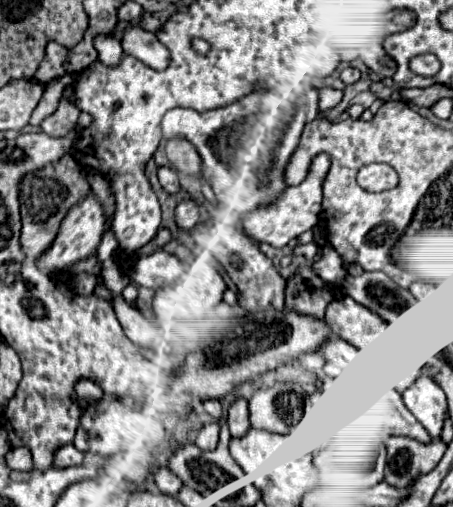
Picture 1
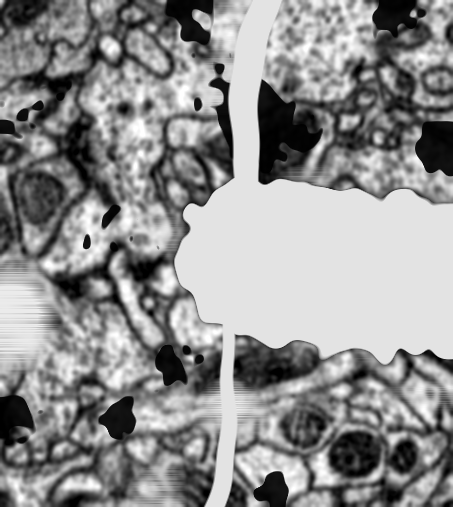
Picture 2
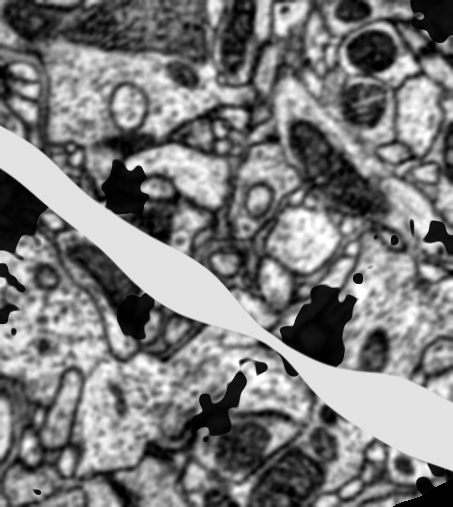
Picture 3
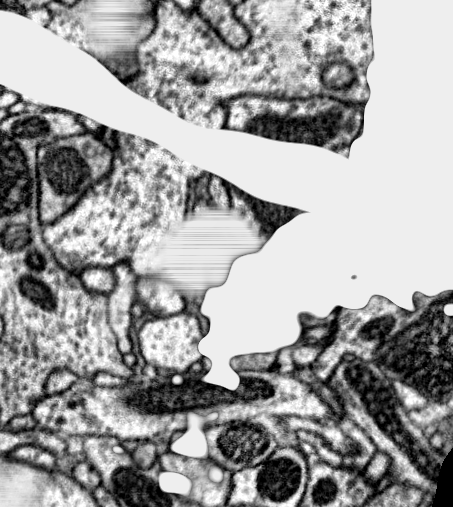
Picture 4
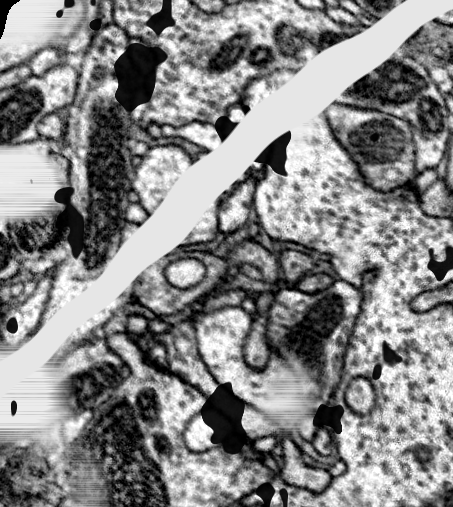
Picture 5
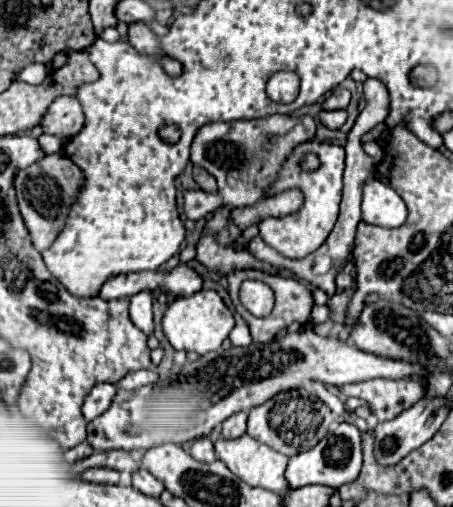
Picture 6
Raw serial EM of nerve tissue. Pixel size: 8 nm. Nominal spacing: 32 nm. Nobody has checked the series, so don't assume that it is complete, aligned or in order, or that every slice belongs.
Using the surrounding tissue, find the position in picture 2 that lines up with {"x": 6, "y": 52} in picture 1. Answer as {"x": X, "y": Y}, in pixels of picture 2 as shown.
{"x": 16, "y": 52}

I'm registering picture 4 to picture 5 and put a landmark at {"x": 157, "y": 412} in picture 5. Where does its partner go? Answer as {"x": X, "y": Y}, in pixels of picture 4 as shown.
{"x": 379, "y": 319}

